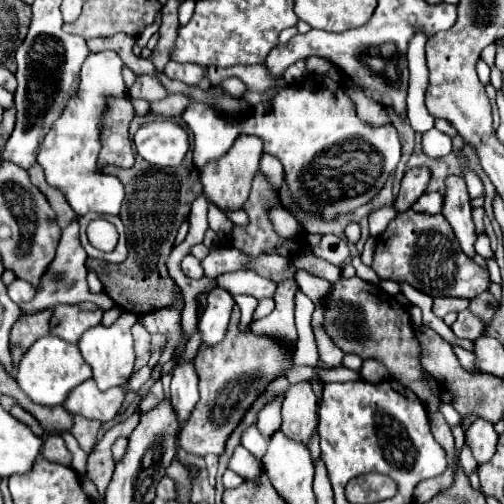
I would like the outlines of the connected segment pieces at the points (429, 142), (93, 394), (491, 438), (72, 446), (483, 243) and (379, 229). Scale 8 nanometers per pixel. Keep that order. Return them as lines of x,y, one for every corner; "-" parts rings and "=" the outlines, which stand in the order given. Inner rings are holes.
437,129
423,133
423,151
429,157
443,157
443,155
451,153
451,149
453,149
451,139
445,133
441,133
=
87,379
79,387
75,387
75,391
69,393
69,397
63,405
67,407
67,411
71,411
71,415
81,415
87,419
107,423
119,413
123,399
125,399
123,387
99,391
95,381
=
477,419
473,427
469,427
467,431
467,445
471,447
477,463
481,465
483,461
491,459
491,455
495,453
495,445
497,445
499,436
495,433
493,425
485,419
=
61,431
59,433
63,439
65,439
65,443
67,443
67,447
69,447
69,451
73,453
73,469
79,473
79,475
83,475
85,473
85,461
87,461
87,453
83,453
83,449
79,447
79,443
75,441
75,437
69,433
69,431
=
479,235
479,237
477,237
475,251
477,251
483,259
491,259
491,257
495,257
493,251
491,251
491,247
489,247
489,237
487,237
487,235
=
385,205
385,207
379,207
379,209
373,209
369,213
369,231
373,237
381,235
387,225
391,223
391,219
397,217
397,211
393,209
393,205

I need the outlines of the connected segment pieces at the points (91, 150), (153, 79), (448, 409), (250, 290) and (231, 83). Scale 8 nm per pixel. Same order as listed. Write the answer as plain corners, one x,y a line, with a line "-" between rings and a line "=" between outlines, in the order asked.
101,51
91,53
83,67
81,67
81,85
79,93
71,103
67,103
63,115
53,123
51,131
45,135
43,149
37,155
37,163
45,169
45,177
53,187
61,189
67,195
69,205
77,215
85,215
89,211
95,213
109,213
119,215
125,191
119,179
111,175
97,173
97,155
101,151
99,131
101,131
101,119
107,109
107,101
111,97
125,93
125,83
121,77
123,61
115,51
=
137,75
135,83
129,89
129,97
131,99
145,99
145,101
161,101
165,99
169,93
165,89
165,85
159,81
157,75
=
441,402
441,407
439,411
445,417
447,423
451,428
461,424
462,418
451,404
=
233,271
217,277
217,285
229,291
231,295
253,295
255,299
273,297
275,283
257,275
255,271
=
229,77
229,79
221,81
217,87
223,89
223,91
227,91
227,93
231,93
231,95
243,95
245,93
243,81
241,79
235,79
235,77

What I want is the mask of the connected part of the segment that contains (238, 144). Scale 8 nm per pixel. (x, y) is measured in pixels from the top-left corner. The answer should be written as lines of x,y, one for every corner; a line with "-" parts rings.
239,135
231,149
215,161
209,161
207,165
201,167
201,183
203,183
203,191
207,195
207,199
211,203
215,203
217,207
225,209
241,209
243,203
249,197
249,189
251,189
251,181
259,169
259,159
263,153
263,141
255,135

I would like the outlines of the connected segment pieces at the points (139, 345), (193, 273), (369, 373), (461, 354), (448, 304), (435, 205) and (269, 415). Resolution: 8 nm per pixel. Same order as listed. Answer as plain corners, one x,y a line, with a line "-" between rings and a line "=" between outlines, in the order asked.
139,315
133,325
133,337
135,337
135,353
137,353
137,361
135,361
135,371
137,371
139,367
147,365
147,361
149,361
149,343
151,343
151,335
143,327
=
187,255
183,261
181,261
181,269
187,277
191,279
201,279
203,277
203,267
201,267
201,261
195,259
193,255
=
365,359
359,369
359,375
361,375
361,379
365,379
369,383
381,383
387,379
387,369
377,359
=
453,347
453,351
459,357
459,361
461,361
461,365
463,365
465,371
469,371
469,373
481,373
479,369
475,369
475,357
473,357
473,353
469,353
469,351
461,349
461,347
=
437,297
433,299
433,313
437,317
445,317
451,311
465,311
469,307
469,299
453,299
453,297
=
423,193
411,207
415,211
423,211
423,213
441,213
443,211
443,195
441,193
=
275,397
267,401
267,405
259,411
257,427
265,435
265,439
267,435
271,435
271,431
275,431
275,427
281,427
281,403
283,403
283,397

